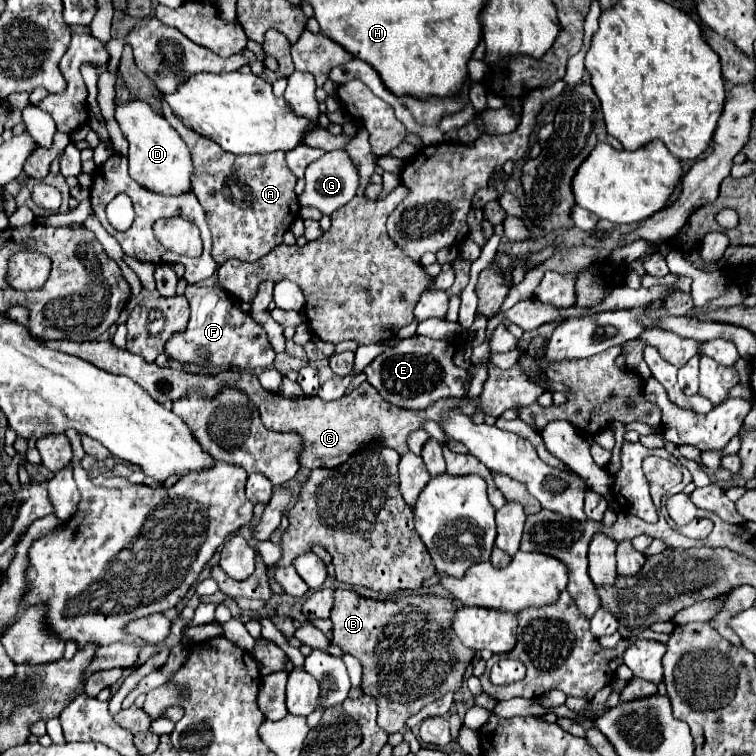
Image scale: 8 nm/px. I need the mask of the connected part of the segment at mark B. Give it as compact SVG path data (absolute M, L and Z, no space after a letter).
M336 590L334 594L334 608L332 608L332 614L330 614L330 620L332 620L332 644L342 648L344 652L352 654L354 658L360 660L362 668L364 668L364 674L362 674L362 690L364 694L372 694L372 696L378 696L378 724L388 732L388 734L394 734L394 732L402 732L404 734L404 740L410 744L410 750L412 752L418 752L420 750L420 742L416 740L416 736L412 734L410 728L406 728L406 720L410 716L414 716L418 710L422 710L426 704L438 700L440 696L444 696L446 692L456 692L460 686L462 686L462 676L466 672L466 666L470 664L470 660L474 658L474 650L466 648L458 636L452 632L452 616L454 616L454 610L460 606L458 600L446 600L442 596L436 596L436 594L418 594L418 596L392 596L388 600L374 600L374 598L364 598L360 594L356 594L354 590Z

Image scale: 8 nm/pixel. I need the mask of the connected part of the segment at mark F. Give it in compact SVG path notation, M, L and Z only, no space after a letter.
M188 284L184 296L190 302L190 322L184 332L174 332L164 346L164 354L180 364L196 364L206 370L238 368L262 370L272 366L276 354L266 338L264 328L240 308L240 300L218 286Z

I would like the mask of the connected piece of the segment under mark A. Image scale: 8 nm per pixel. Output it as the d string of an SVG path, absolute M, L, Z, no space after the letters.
M158 94L164 118L180 134L192 154L192 192L206 210L208 228L212 232L212 258L216 264L224 264L230 258L256 262L272 248L282 244L284 232L300 216L300 204L294 194L296 176L284 162L284 152L256 154L256 156L232 156L224 152L216 142L188 130L182 120L164 104L164 96Z

